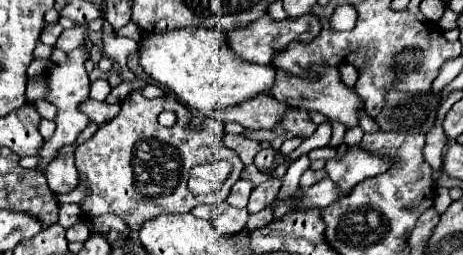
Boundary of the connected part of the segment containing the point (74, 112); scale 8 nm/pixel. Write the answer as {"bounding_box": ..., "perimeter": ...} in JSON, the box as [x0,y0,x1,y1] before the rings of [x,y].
{"bounding_box":[34,47,90,171],"perimeter":[[[78,47],[74,51],[68,51],[66,53],[68,59],[66,63],[56,63],[54,67],[50,67],[44,77],[46,77],[46,83],[48,83],[48,95],[46,95],[46,101],[56,105],[58,113],[54,117],[54,123],[56,123],[56,131],[50,139],[44,141],[42,149],[40,149],[40,163],[34,167],[36,171],[42,171],[44,165],[48,165],[58,153],[62,147],[66,145],[72,145],[76,141],[76,137],[80,135],[80,131],[88,125],[88,117],[80,111],[80,103],[84,103],[84,99],[88,99],[90,95],[90,79],[88,79],[88,73],[84,69],[84,63],[88,59],[88,53],[86,53],[86,47]]]}

